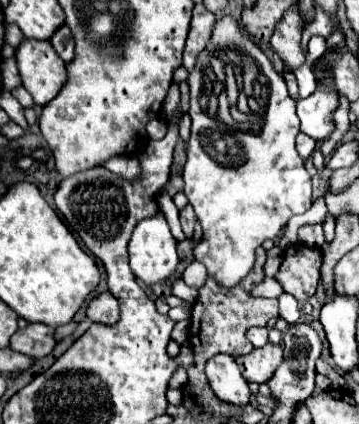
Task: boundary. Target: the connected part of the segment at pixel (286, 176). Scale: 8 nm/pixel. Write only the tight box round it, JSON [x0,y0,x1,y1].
[182,16,312,286]

